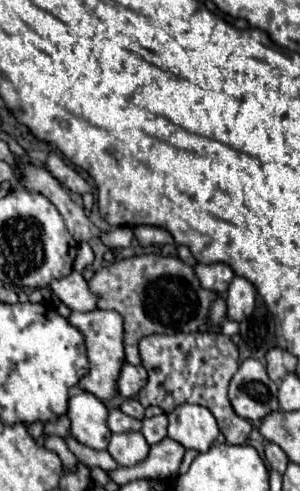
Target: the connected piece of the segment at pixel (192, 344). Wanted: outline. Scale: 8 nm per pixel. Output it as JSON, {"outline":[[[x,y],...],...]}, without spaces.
{"outline":[[[177,332],[177,334],[151,334],[139,340],[139,354],[149,374],[147,384],[139,390],[139,402],[147,406],[159,406],[167,414],[185,402],[201,404],[211,410],[219,430],[229,444],[245,444],[251,432],[251,424],[237,416],[227,398],[227,386],[239,368],[239,350],[225,334],[213,332]]]}

